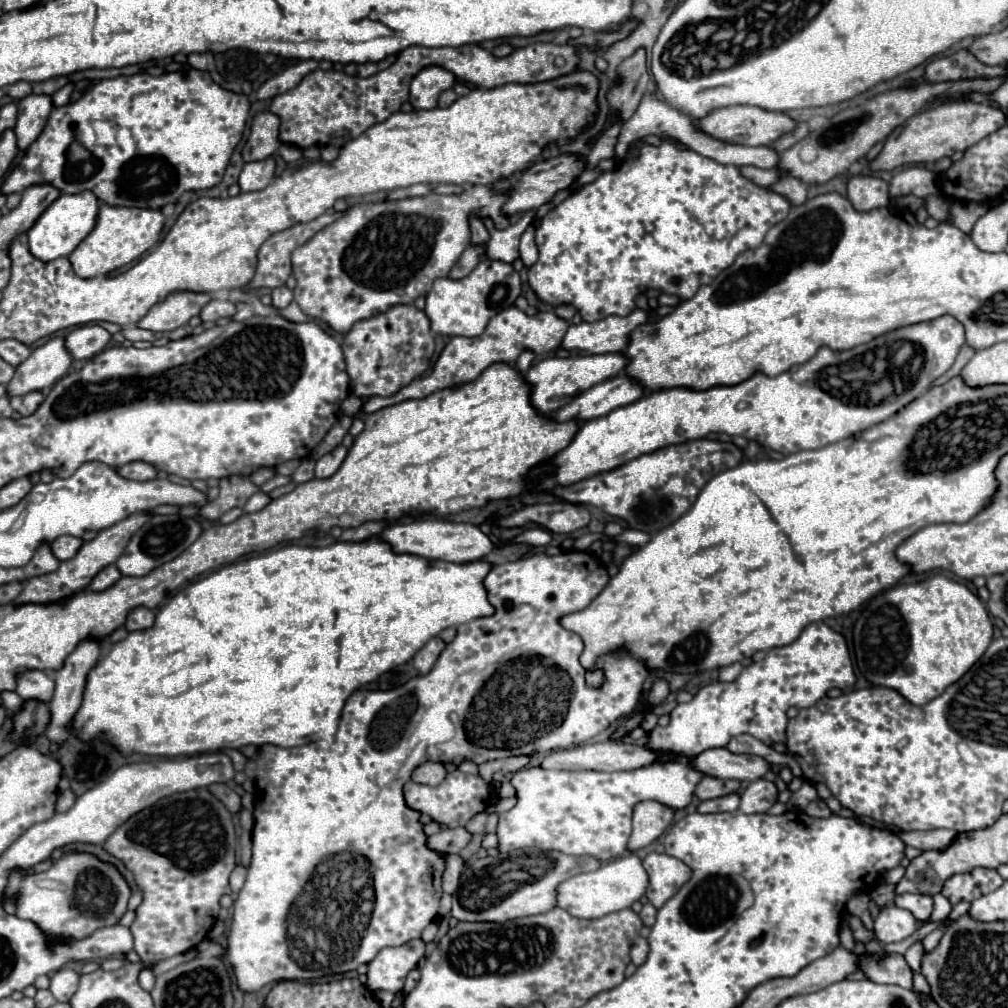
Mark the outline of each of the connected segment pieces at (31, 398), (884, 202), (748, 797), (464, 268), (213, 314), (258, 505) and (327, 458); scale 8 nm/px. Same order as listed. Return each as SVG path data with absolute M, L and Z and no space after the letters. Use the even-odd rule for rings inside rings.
M33 391L33 393L27 393L23 397L11 397L11 407L15 411L19 411L23 417L29 417L37 411L41 401L43 401L43 395L39 391Z
M855 175L849 179L847 197L859 211L887 207L889 205L889 183L873 175Z
M767 779L753 781L741 795L741 813L765 813L777 801L777 787Z
M469 245L459 257L459 261L453 265L453 269L449 271L449 277L467 277L467 273L475 269L475 265L479 263L479 257L485 255L485 251L487 251L485 245Z
M211 299L205 307L203 307L203 313L201 313L201 319L203 321L217 321L221 317L229 317L233 319L237 313L235 305L231 301L219 301L219 299Z
M255 493L247 503L245 503L245 507L243 507L243 511L245 513L253 513L253 511L259 511L259 509L263 509L263 505L267 505L267 501L271 501L265 493Z
M343 445L335 447L331 453L323 455L319 461L317 461L317 467L315 467L315 477L331 477L331 473L335 473L335 469L339 469L339 465L343 463L343 457L347 455L347 449Z

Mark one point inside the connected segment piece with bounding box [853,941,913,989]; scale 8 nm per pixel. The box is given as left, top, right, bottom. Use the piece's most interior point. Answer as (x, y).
(880, 967)

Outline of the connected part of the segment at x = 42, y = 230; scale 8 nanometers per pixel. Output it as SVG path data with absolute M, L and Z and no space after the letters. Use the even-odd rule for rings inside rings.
M83 191L77 195L67 195L63 193L59 199L55 199L43 213L41 217L33 223L33 227L27 231L29 237L29 249L31 255L41 259L41 261L53 261L59 257L67 257L73 253L73 249L91 233L95 227L99 211L99 201L91 191Z

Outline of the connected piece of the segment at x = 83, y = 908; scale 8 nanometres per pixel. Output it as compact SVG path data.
M67 853L45 873L25 875L25 871L17 871L11 875L5 899L15 893L19 893L17 917L35 921L51 939L83 939L95 929L115 925L121 919L127 911L131 889L113 865L99 861L89 853Z

